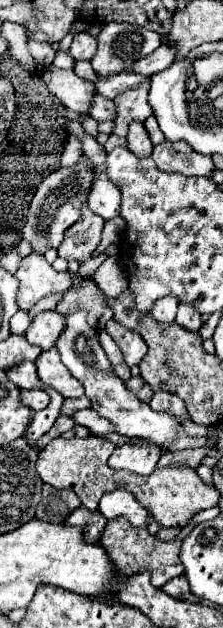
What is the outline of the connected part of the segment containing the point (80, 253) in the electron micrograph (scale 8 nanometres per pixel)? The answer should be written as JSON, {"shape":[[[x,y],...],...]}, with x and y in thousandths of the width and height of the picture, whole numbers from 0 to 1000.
{"shape":[[[372,325],[372,341],[354,347],[354,354],[336,354],[336,360],[318,360],[318,366],[300,366],[265,398],[265,408],[291,414],[345,414],[354,420],[408,411],[408,401],[444,392],[453,385],[453,366],[462,366],[462,350],[426,341],[408,341],[408,334],[390,331],[390,325]]]}

